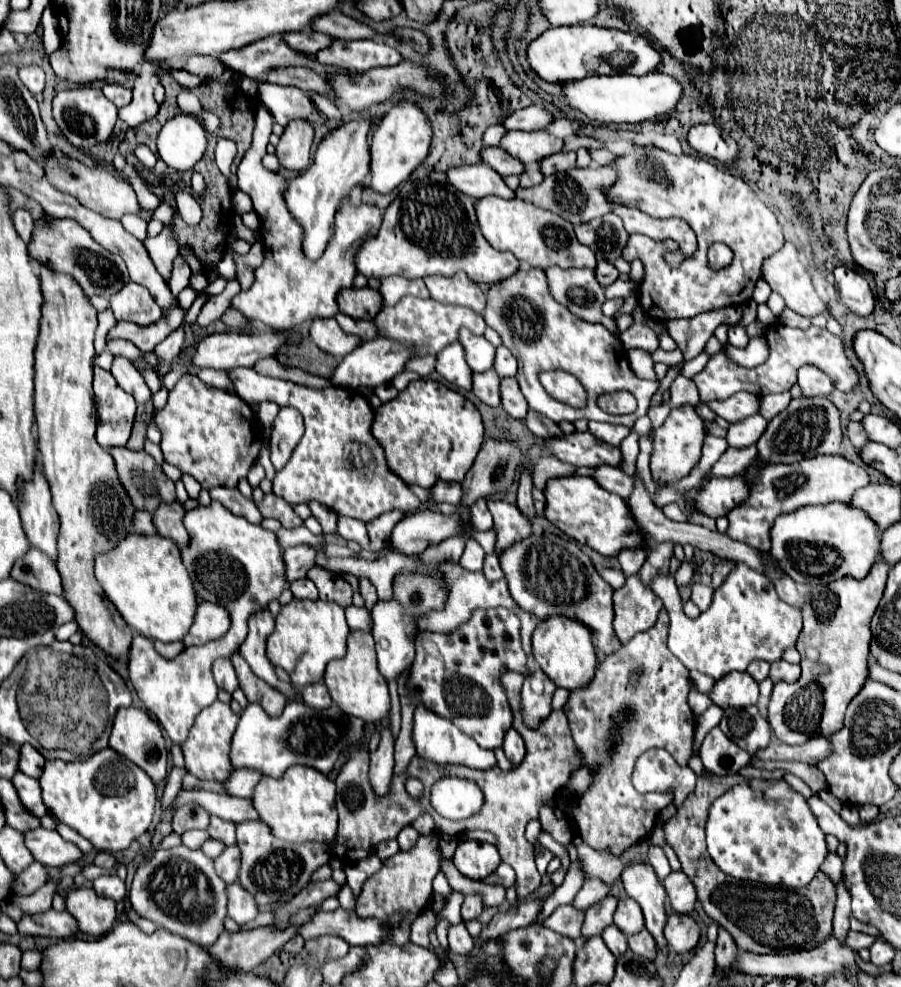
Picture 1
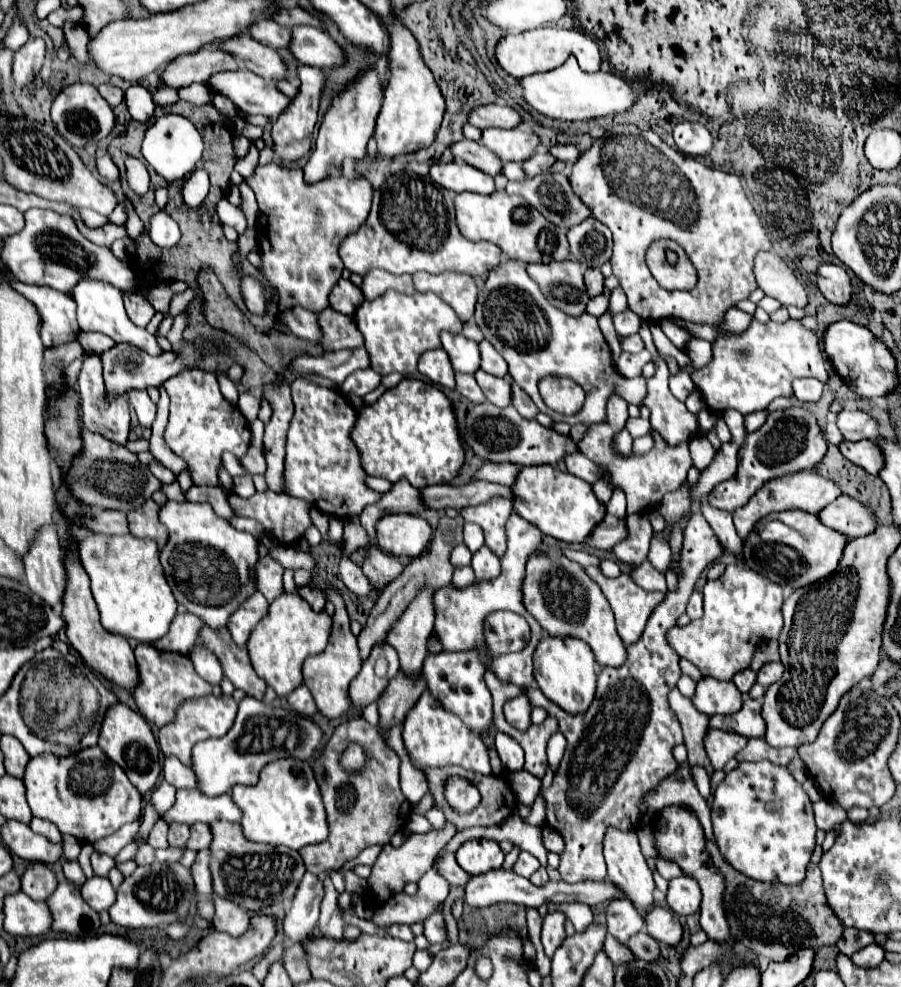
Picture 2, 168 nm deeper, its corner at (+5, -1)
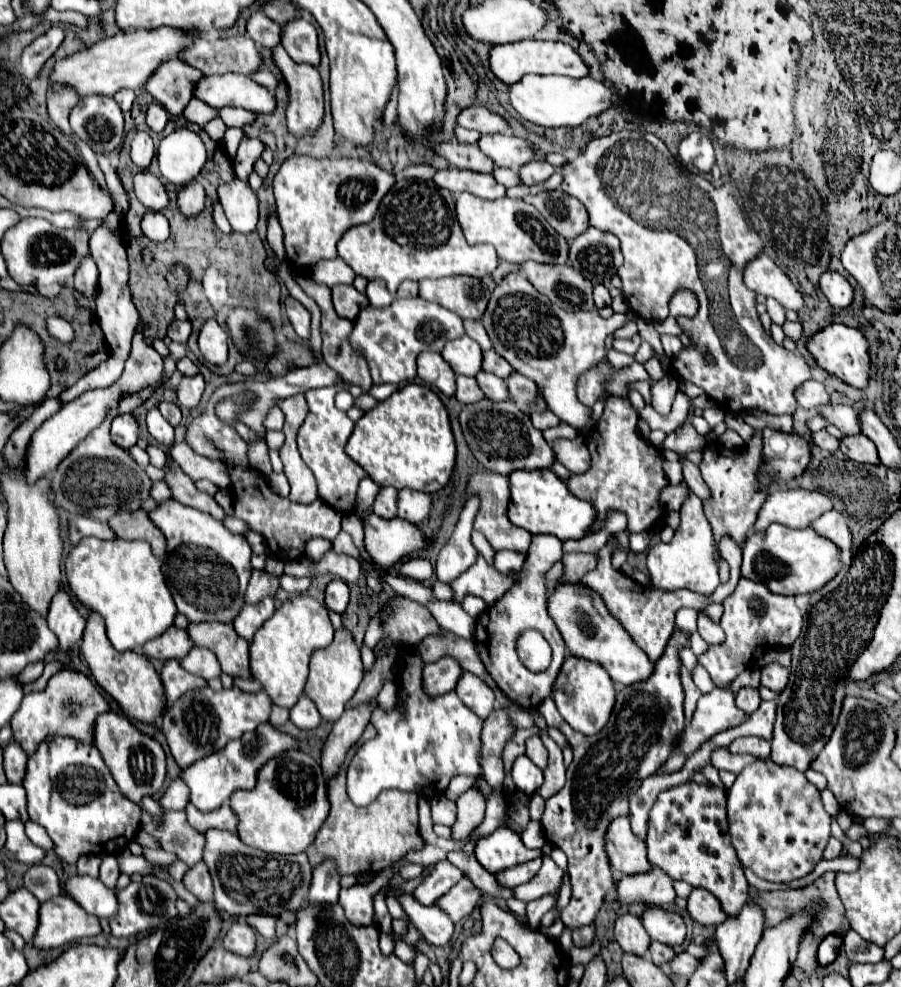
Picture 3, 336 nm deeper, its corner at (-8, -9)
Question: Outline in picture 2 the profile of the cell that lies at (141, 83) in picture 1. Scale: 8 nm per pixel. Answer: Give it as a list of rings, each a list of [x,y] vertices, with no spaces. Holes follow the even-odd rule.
[[[131,84],[125,90],[125,98],[127,98],[129,114],[131,114],[133,120],[137,120],[137,122],[149,122],[151,120],[153,110],[155,110],[155,104],[153,104],[151,94],[143,86]]]

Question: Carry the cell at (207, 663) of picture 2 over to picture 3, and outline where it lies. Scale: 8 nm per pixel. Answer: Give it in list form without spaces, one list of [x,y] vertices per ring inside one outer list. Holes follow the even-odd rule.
[[[194,646],[188,656],[184,660],[180,660],[182,668],[188,670],[194,676],[200,676],[204,680],[212,680],[212,678],[220,678],[222,670],[220,670],[220,662],[216,658],[216,654],[212,654],[206,648]]]

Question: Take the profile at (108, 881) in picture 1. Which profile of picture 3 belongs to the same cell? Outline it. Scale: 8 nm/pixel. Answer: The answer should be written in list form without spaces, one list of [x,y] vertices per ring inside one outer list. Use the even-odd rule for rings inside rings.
[[[72,876],[66,882],[66,892],[82,904],[88,914],[98,918],[114,918],[118,914],[118,896],[116,890],[106,888],[100,880],[90,876]]]

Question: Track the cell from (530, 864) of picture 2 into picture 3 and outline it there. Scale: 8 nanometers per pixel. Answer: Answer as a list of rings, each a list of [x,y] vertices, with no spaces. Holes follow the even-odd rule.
[[[534,858],[522,866],[516,866],[516,868],[510,868],[510,870],[504,870],[502,874],[498,874],[498,880],[504,884],[504,886],[520,886],[520,884],[526,884],[530,882],[536,872],[540,870],[540,864],[542,864],[542,858]]]

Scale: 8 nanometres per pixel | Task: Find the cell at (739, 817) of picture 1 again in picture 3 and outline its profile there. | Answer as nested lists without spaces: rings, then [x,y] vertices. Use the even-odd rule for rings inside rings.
[[[770,758],[746,766],[728,792],[728,830],[732,836],[732,846],[736,848],[740,862],[758,878],[768,882],[786,884],[808,876],[822,860],[822,852],[830,838],[830,822],[832,818],[824,810],[816,786],[812,786],[800,770],[794,770],[792,766],[780,766]]]

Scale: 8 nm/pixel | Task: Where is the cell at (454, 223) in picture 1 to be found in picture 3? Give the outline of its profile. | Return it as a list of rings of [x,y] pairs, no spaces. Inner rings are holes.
[[[396,176],[396,184],[384,196],[376,218],[370,224],[354,226],[346,230],[346,234],[338,242],[338,256],[360,276],[368,280],[382,278],[390,286],[390,292],[398,290],[404,280],[424,280],[424,278],[448,278],[448,276],[474,276],[484,278],[490,276],[500,258],[492,246],[470,246],[462,234],[462,228],[456,218],[456,206],[452,192],[438,188],[432,180],[408,180],[404,176]],[[366,262],[374,262],[376,266],[366,268]]]

